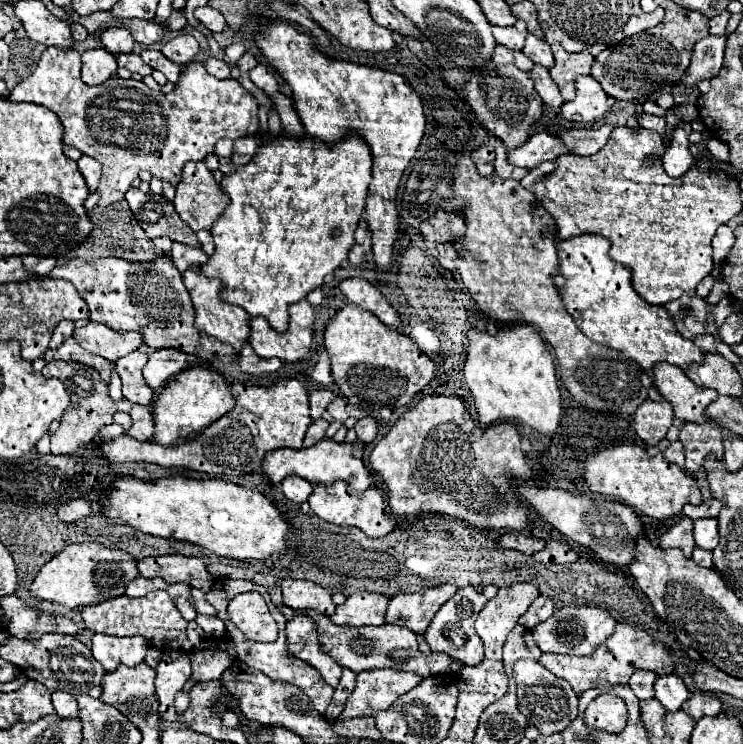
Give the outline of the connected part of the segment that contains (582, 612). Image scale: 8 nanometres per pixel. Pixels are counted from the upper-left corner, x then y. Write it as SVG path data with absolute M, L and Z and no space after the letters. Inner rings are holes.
M570 605L562 607L552 613L550 619L540 623L536 631L532 631L538 647L544 653L562 653L562 655L588 655L596 645L606 641L612 635L616 621L612 615L600 607L586 607L586 605Z

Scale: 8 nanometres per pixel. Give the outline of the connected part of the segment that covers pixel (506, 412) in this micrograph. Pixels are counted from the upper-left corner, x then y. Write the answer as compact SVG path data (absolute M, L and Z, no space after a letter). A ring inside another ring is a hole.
M506 325L490 335L488 331L468 329L468 349L464 363L464 377L472 391L478 419L482 425L498 421L518 421L552 435L560 423L560 389L552 355L540 333L526 325Z

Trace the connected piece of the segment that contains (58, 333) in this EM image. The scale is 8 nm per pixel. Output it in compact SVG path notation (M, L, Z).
M60 321L60 325L56 325L52 339L50 339L50 349L56 349L58 345L64 343L64 339L68 339L74 331L74 323L72 321Z

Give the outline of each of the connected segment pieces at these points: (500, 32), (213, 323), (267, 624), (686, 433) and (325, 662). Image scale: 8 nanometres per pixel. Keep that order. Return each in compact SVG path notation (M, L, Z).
M516 21L516 25L512 25L512 27L504 27L504 29L492 27L492 35L494 35L496 43L500 43L512 51L522 51L528 31L526 31L524 21Z
M194 265L194 267L188 267L184 273L184 285L192 297L192 303L194 303L194 309L196 309L196 329L202 331L202 333L208 333L212 337L216 337L218 341L224 341L224 343L230 343L236 351L242 349L242 345L248 341L248 333L250 333L250 327L248 327L248 319L250 315L242 309L242 307L236 307L236 305L230 305L226 301L220 299L220 291L222 291L222 283L218 279L208 279L200 273L200 267Z
M256 591L236 595L228 605L228 615L248 639L276 641L278 637L276 621L268 613L264 597Z
M708 419L706 423L684 423L680 429L680 441L686 449L686 469L690 473L698 471L704 463L704 457L710 453L722 459L724 431L714 419Z
M296 615L294 619L290 619L286 623L286 643L288 643L288 653L292 657L298 657L316 667L328 685L332 687L338 685L342 667L328 653L324 653L318 641L316 621L312 617Z

